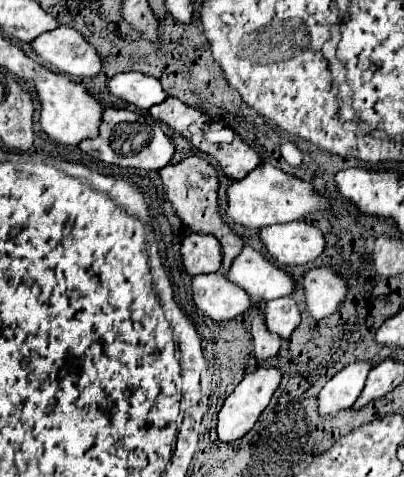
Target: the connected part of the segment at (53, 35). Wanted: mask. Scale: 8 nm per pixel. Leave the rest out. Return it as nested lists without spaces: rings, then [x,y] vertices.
[[[56,27],[30,41],[30,47],[48,65],[66,75],[94,77],[102,71],[96,49],[72,27]]]

